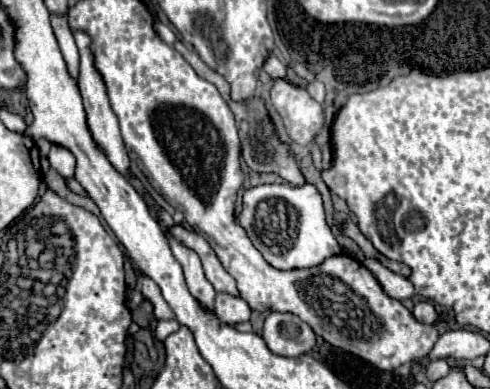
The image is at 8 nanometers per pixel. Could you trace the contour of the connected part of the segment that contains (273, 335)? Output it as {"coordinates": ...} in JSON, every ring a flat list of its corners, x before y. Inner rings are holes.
{"coordinates":[[272,312,264,322,262,338,280,356,300,356,316,346,314,330,294,314]]}

